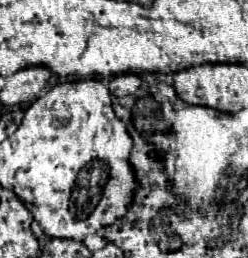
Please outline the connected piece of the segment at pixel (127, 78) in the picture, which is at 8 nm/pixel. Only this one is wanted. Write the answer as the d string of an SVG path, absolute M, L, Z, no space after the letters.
M117 74L109 80L109 90L113 96L127 96L137 88L137 76L135 74Z

